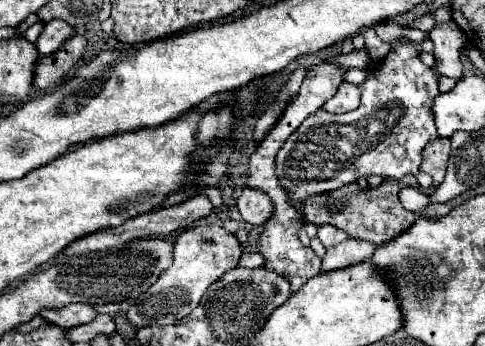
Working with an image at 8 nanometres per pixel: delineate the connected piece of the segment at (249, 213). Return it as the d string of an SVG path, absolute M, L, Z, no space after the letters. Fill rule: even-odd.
M244 188L236 206L238 206L242 218L248 224L254 224L254 226L264 224L274 212L272 200L264 192L260 192L256 188Z

